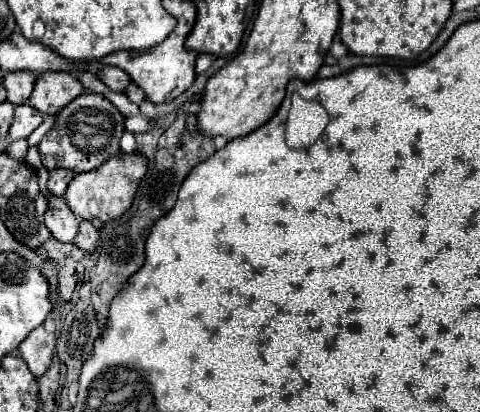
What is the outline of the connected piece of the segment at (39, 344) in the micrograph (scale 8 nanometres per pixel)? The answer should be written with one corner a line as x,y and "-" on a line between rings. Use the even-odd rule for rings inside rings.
43,326
35,328
19,346
19,354
27,362
29,370
39,378
45,374
51,366
53,354
55,354
57,336
53,332
47,332

